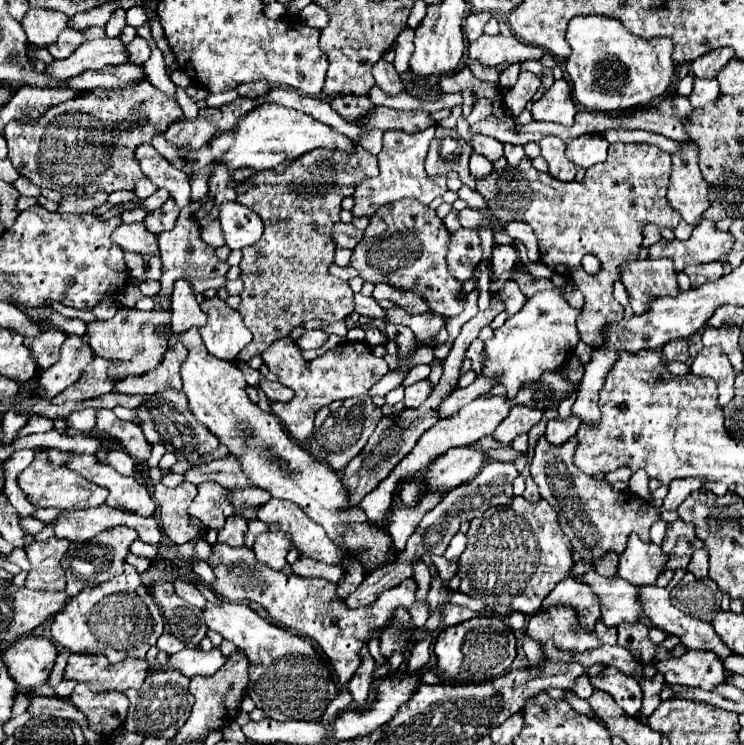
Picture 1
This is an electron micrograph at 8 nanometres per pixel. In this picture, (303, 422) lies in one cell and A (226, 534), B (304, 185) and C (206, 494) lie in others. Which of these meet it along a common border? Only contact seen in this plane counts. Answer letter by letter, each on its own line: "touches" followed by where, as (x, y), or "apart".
A: apart
B: touches (273, 342)
C: apart

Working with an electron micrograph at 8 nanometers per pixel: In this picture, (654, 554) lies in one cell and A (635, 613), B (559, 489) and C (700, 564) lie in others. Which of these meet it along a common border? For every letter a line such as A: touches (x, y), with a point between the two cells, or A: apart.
A: touches (627, 580)
B: touches (628, 537)
C: apart

